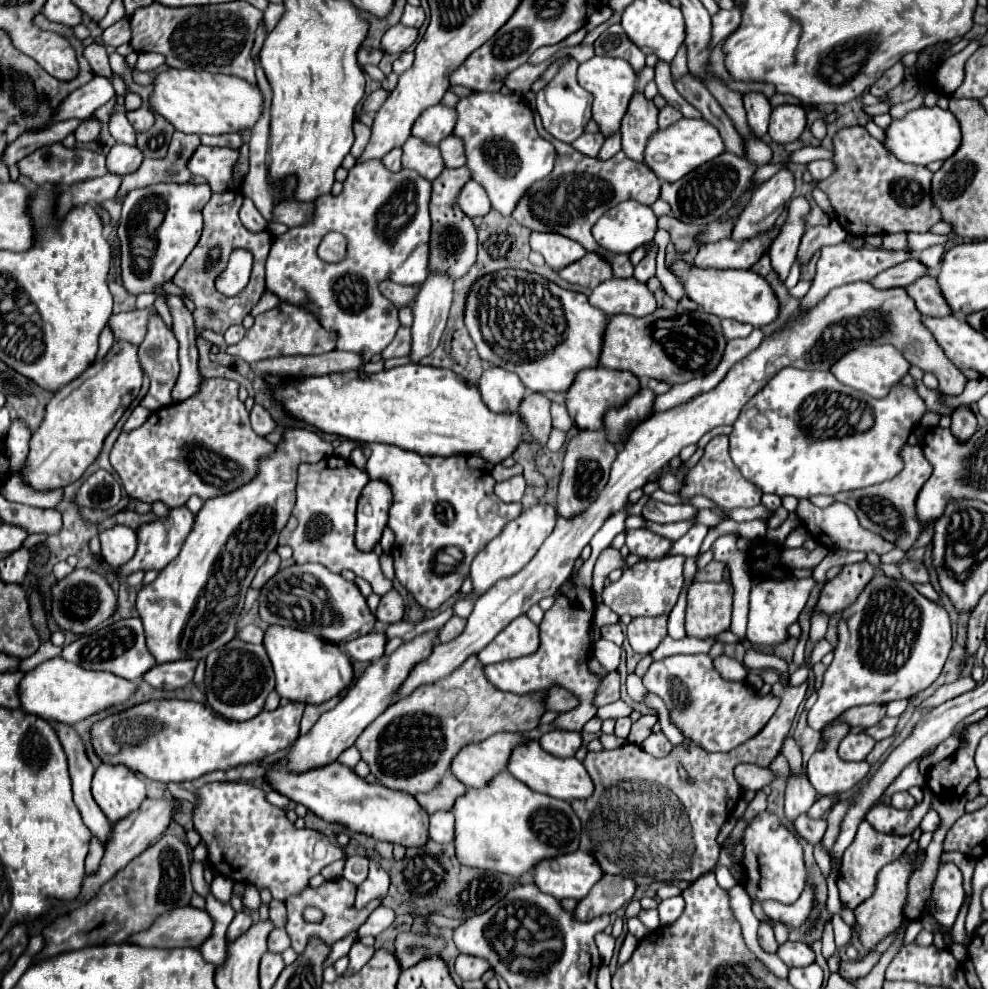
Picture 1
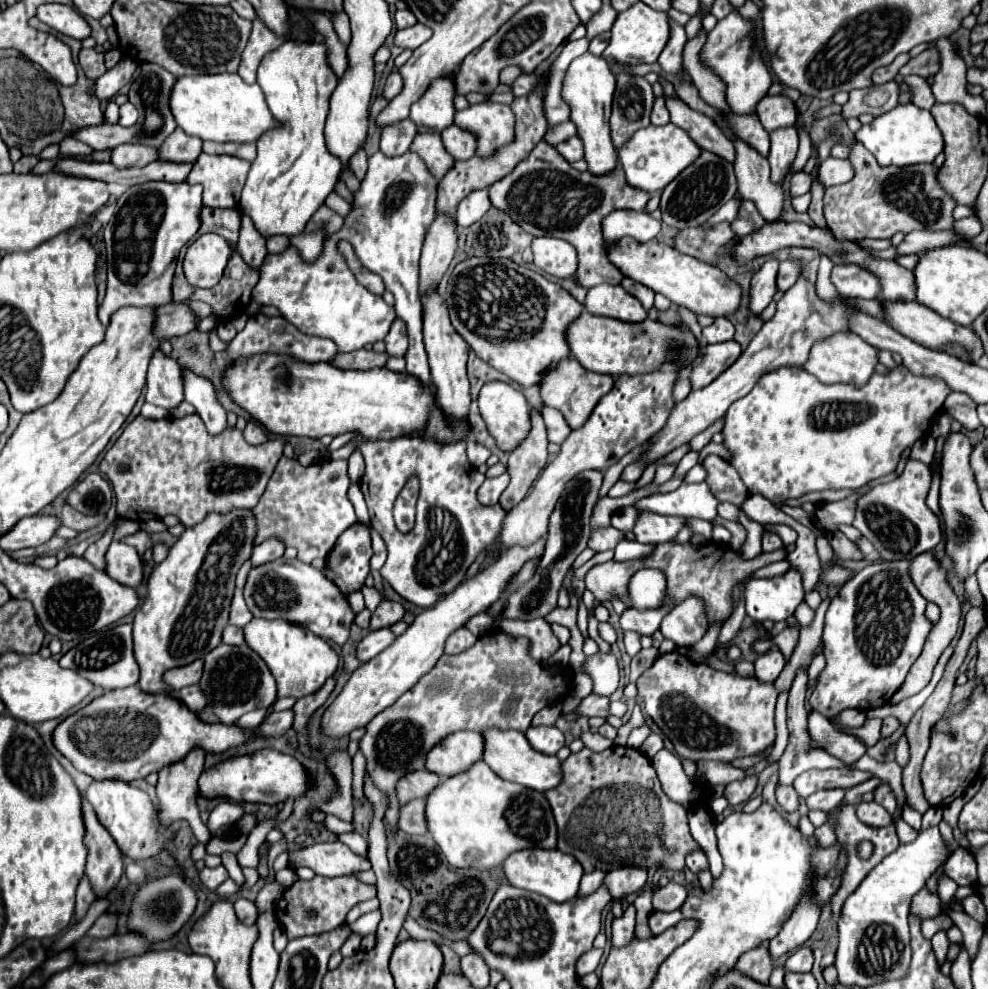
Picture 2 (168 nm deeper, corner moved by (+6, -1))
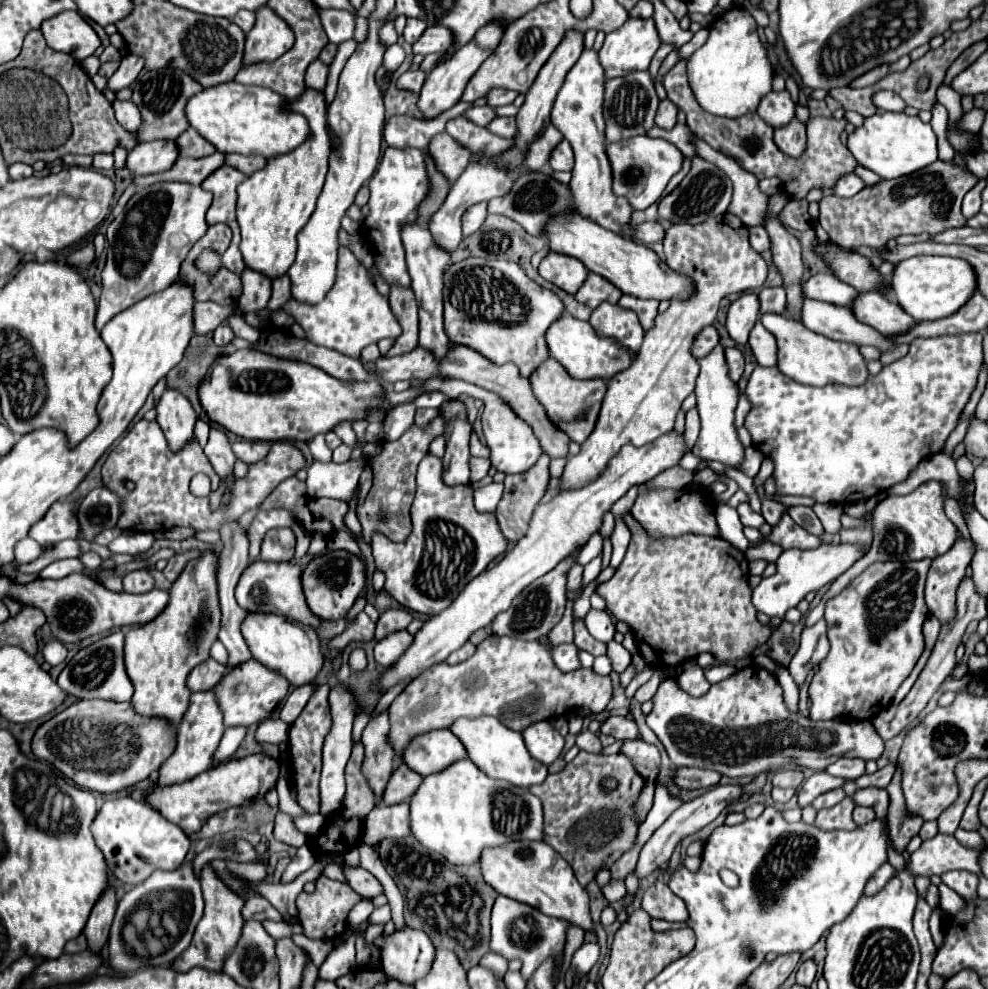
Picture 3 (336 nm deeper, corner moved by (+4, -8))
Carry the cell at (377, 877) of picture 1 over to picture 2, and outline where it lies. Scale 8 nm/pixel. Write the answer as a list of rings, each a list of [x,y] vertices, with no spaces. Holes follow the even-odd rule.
[[[345,833],[345,835],[337,835],[337,841],[341,841],[341,843],[345,843],[353,853],[357,853],[357,855],[367,855],[365,853],[365,849],[367,849],[367,841],[365,841],[365,837],[361,837],[359,833]]]

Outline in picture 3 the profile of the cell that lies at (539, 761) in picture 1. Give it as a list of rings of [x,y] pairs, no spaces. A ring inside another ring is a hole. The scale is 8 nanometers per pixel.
[[[483,716],[475,720],[457,720],[449,730],[463,742],[471,762],[495,780],[507,780],[519,788],[531,788],[535,784],[543,784],[549,774],[545,764],[529,756],[521,734],[503,726],[497,718]]]

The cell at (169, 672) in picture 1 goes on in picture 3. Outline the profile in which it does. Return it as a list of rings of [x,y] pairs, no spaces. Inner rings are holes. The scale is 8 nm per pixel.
[[[205,660],[203,664],[195,666],[193,672],[187,678],[187,688],[191,692],[201,692],[201,690],[211,690],[223,676],[225,666],[215,662],[215,660]]]

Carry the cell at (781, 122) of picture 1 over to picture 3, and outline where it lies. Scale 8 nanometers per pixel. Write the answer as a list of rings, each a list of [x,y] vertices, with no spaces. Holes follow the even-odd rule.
[[[783,90],[783,92],[769,92],[761,100],[761,104],[757,108],[757,114],[771,128],[787,126],[789,120],[795,116],[795,104],[793,104],[793,100],[791,100],[787,90]]]

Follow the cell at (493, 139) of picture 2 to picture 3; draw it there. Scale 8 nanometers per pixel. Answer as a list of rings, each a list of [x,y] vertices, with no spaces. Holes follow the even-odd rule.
[[[495,118],[487,124],[487,130],[501,138],[513,138],[517,132],[517,124],[515,118]]]

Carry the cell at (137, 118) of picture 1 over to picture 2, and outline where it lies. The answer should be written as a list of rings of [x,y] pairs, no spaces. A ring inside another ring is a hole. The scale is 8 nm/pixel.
[[[127,101],[125,105],[119,107],[119,123],[123,127],[131,127],[131,125],[135,125],[135,121],[137,121],[137,109]]]

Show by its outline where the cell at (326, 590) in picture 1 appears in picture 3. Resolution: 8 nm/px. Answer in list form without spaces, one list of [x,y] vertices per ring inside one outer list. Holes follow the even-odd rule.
[[[257,560],[245,568],[237,584],[235,598],[239,606],[245,608],[247,612],[279,614],[279,616],[287,616],[295,622],[301,622],[305,626],[319,630],[323,620],[319,620],[319,616],[311,616],[311,610],[307,608],[307,596],[303,596],[303,584],[299,584],[299,572],[303,572],[299,564],[291,564],[291,562],[275,564],[275,562]]]

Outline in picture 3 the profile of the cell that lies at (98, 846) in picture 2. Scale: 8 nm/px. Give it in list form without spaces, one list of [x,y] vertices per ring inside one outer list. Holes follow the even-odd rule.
[[[109,882],[109,886],[103,890],[101,898],[95,902],[91,916],[87,920],[85,926],[85,936],[89,940],[89,948],[93,952],[101,952],[101,948],[105,946],[107,938],[109,938],[109,928],[115,916],[115,908],[117,908],[117,898],[115,898],[115,888]]]

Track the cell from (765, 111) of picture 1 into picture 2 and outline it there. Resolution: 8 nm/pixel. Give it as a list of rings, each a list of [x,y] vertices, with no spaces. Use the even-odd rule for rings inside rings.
[[[731,11],[725,19],[717,21],[713,31],[707,33],[707,41],[703,45],[705,49],[701,49],[701,63],[725,81],[725,101],[737,115],[755,113],[757,103],[767,95],[767,89],[773,83],[769,67],[763,61],[759,47],[755,47],[753,33],[755,21],[741,17],[739,11]]]

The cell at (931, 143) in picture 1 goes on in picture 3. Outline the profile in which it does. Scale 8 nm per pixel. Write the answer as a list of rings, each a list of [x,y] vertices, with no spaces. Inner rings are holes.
[[[877,112],[875,116],[869,116],[861,128],[855,128],[855,132],[849,134],[847,148],[859,164],[887,180],[911,174],[937,160],[937,136],[931,124],[921,122],[919,116],[901,112]]]

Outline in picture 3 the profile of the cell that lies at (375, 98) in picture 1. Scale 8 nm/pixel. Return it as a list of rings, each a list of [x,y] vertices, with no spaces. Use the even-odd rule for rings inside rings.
[[[409,70],[409,72],[405,72],[405,74],[401,74],[397,78],[397,88],[419,94],[419,90],[421,90],[421,86],[425,82],[425,76],[427,74],[423,70]]]

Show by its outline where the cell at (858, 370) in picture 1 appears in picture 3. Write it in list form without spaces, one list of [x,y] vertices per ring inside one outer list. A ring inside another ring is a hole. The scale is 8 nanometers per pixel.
[[[763,314],[761,324],[769,332],[773,332],[777,338],[777,348],[779,348],[777,366],[785,376],[789,376],[801,384],[809,384],[809,386],[823,386],[829,382],[857,386],[867,380],[867,376],[869,376],[867,362],[855,344],[819,336],[819,334],[811,332],[809,328],[803,328],[803,324],[789,320],[783,314]]]

